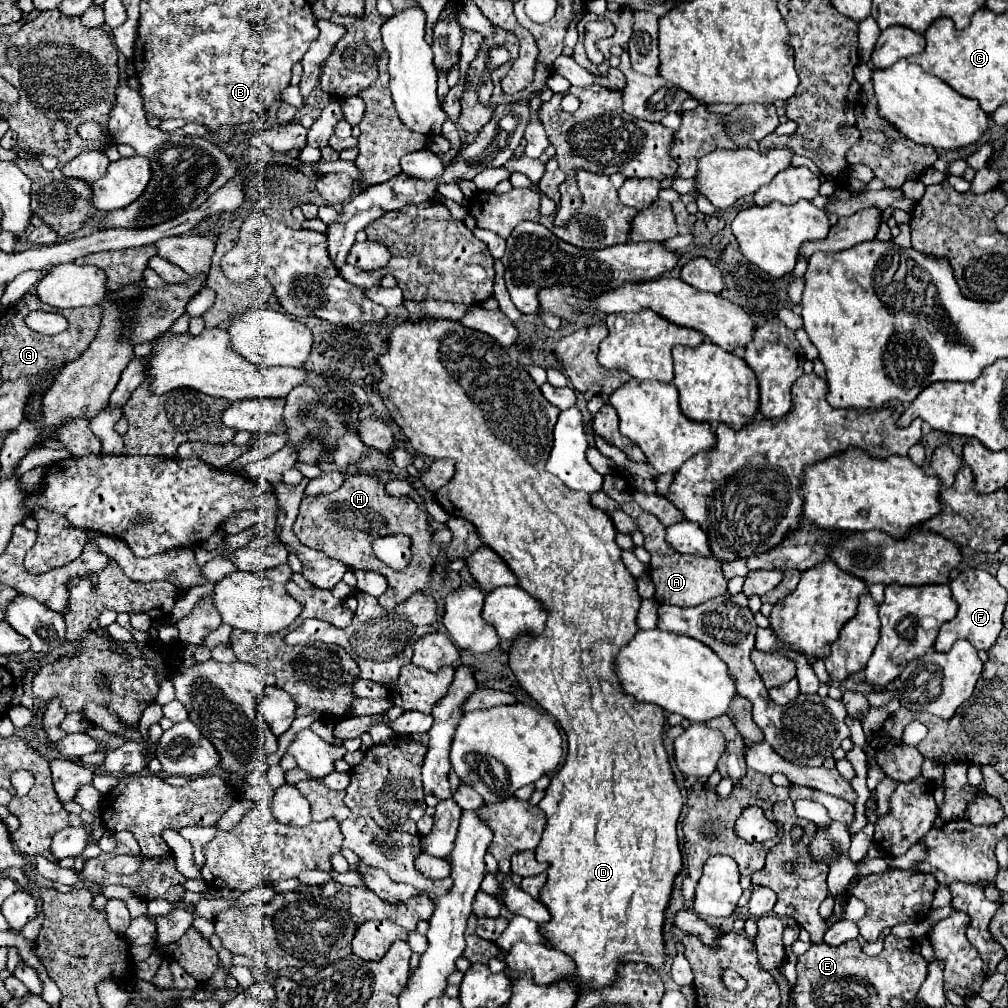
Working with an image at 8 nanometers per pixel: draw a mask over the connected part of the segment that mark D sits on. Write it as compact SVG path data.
M424 318L424 320L404 320L402 324L398 324L392 334L388 336L388 352L384 356L378 356L378 366L382 370L382 378L380 378L380 396L384 400L384 406L390 410L390 416L396 420L396 424L404 430L406 438L410 440L412 448L416 452L422 452L430 458L452 458L456 462L456 476L452 478L452 482L444 488L440 488L436 492L436 500L442 504L442 508L450 514L450 516L462 516L468 522L472 522L476 526L476 530L480 532L482 540L486 546L490 546L494 552L498 552L504 562L510 566L512 572L516 572L518 580L520 580L520 588L524 588L530 596L538 598L540 602L546 604L548 608L548 620L546 620L546 630L542 636L532 638L532 636L520 636L514 646L510 648L510 668L516 676L516 680L520 682L520 686L546 710L550 712L560 726L566 732L568 738L568 756L564 766L552 776L550 786L546 788L544 798L540 800L540 808L546 814L546 828L542 834L542 840L536 848L536 860L538 862L550 862L548 868L548 882L542 888L540 894L540 902L550 910L552 920L542 926L546 938L550 940L550 944L566 954L570 954L578 966L578 976L580 980L586 980L588 986L592 988L604 988L610 986L616 978L616 966L618 962L644 962L650 964L654 968L660 968L664 964L664 940L662 940L662 924L664 924L664 910L670 898L670 890L674 884L674 876L680 872L682 866L682 854L678 848L678 836L676 836L676 822L682 810L682 796L680 796L680 788L676 784L676 778L672 774L670 762L668 762L668 752L664 748L664 726L666 726L666 718L664 718L664 710L656 708L656 704L638 704L638 700L634 696L628 696L618 682L616 676L616 656L620 652L620 648L624 644L628 644L628 640L632 640L632 636L636 636L636 632L640 630L636 624L636 616L642 604L642 598L638 594L636 588L636 578L628 572L628 568L624 568L624 562L620 562L622 556L622 548L616 544L616 526L610 520L610 516L602 510L596 510L590 504L590 496L586 492L574 492L570 490L560 478L552 476L550 472L546 472L544 464L548 458L548 452L552 450L552 428L556 424L556 416L560 414L560 408L556 408L554 404L550 404L540 388L534 384L534 380L530 378L530 374L526 372L526 368L522 368L516 360L512 360L506 350L488 334L466 328L462 322L458 320L440 320L434 322L432 318Z

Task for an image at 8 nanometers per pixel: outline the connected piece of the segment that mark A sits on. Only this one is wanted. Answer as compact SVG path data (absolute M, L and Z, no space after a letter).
M640 524L640 532L644 534L644 548L652 556L650 578L656 586L656 600L660 604L674 604L674 606L690 608L726 590L728 578L724 578L720 560L706 558L706 556L684 556L680 552L672 552L672 548L668 548L664 540L664 532L666 532L664 524Z

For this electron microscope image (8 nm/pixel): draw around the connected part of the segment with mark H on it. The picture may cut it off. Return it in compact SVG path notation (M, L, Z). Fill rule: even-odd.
M360 472L350 474L344 480L344 484L332 494L314 496L314 498L304 496L300 504L298 520L294 522L294 532L302 544L322 550L330 558L346 562L350 568L364 568L364 570L374 570L378 574L384 574L388 578L390 588L386 592L386 598L380 598L380 604L388 610L408 600L408 596L416 592L424 592L432 584L432 568L442 550L442 544L432 540L434 528L430 526L428 514L426 510L420 508L420 504L416 504L410 496L404 496L404 498L388 496L384 492L382 480L378 480L376 484L376 476L360 474ZM392 532L404 532L412 538L414 558L412 558L412 566L408 566L404 574L394 574L390 566L384 566L384 562L380 562L372 554L372 540Z

